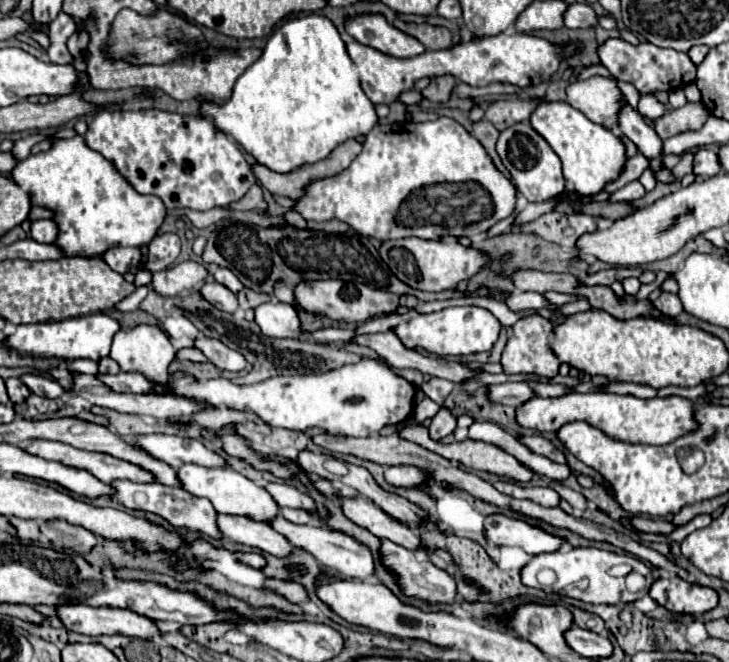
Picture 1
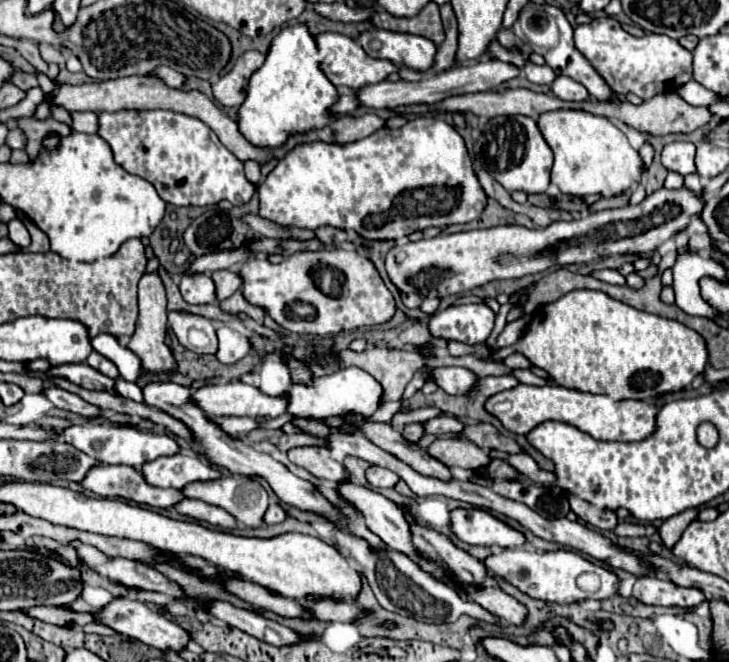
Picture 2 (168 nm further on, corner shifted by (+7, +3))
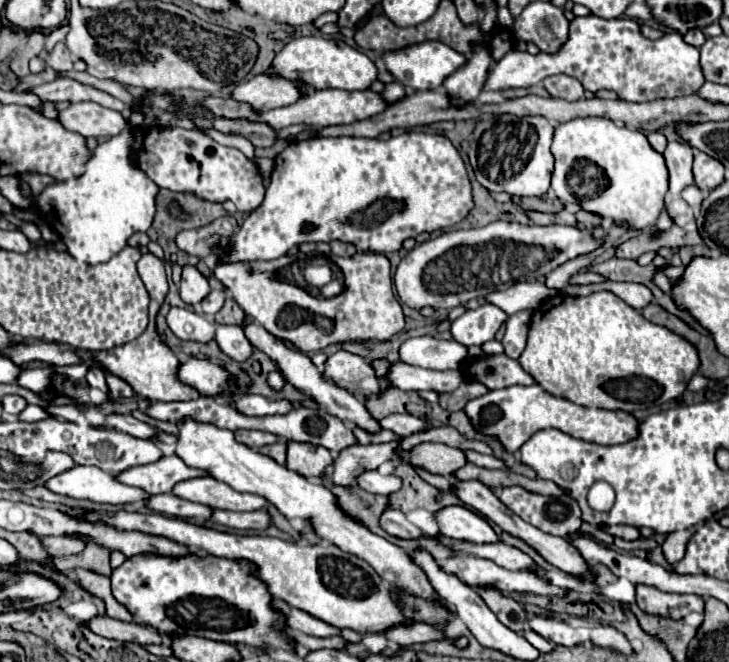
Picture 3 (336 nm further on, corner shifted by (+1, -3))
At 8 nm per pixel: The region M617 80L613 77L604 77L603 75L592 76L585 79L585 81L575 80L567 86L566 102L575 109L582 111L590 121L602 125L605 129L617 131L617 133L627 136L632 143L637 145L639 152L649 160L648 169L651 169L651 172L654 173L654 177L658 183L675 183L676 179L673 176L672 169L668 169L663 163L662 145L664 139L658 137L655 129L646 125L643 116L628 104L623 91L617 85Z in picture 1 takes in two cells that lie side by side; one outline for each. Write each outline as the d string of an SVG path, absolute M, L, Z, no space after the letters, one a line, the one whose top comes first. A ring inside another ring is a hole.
M595 75L585 81L575 80L567 86L566 102L610 131L619 128L619 114L628 105L623 91L613 77Z
M629 104L619 114L619 128L617 133L627 136L639 152L649 160L649 168L654 173L658 183L673 184L676 182L672 169L665 167L663 163L663 140L657 136L655 129L646 125L643 116Z

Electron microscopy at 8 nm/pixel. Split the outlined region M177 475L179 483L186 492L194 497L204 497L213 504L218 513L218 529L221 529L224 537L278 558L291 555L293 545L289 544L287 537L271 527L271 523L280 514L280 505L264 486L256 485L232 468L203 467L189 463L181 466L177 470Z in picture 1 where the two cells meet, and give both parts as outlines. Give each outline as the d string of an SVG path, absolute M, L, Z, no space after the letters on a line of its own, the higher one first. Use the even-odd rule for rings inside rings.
M185 464L177 470L179 483L186 492L194 497L204 497L213 504L218 514L246 517L260 523L271 524L280 514L280 505L273 496L258 486L245 475L241 475L232 468L203 467L201 465Z
M218 514L217 524L218 529L221 529L221 533L227 539L259 549L263 553L284 558L289 557L293 551L294 547L289 544L287 537L275 531L271 524L224 514Z

